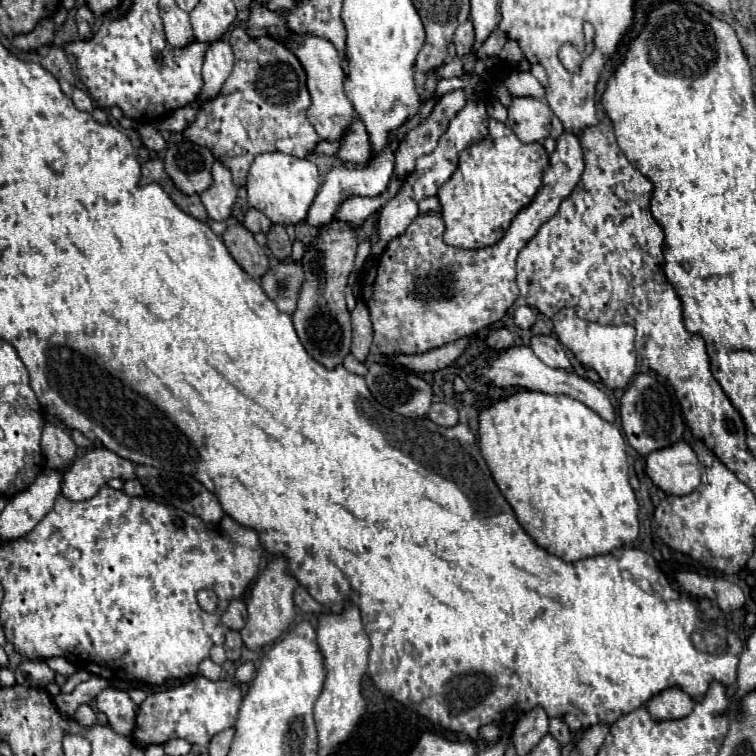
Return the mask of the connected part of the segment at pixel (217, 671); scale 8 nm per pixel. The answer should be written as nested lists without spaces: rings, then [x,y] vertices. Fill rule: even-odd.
[[[205,659],[201,665],[199,665],[199,673],[211,681],[217,681],[221,677],[221,667],[217,663],[213,663],[211,659]]]

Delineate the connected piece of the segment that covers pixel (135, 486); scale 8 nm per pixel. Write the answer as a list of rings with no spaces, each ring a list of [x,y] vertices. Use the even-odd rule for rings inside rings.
[[[129,479],[129,481],[125,481],[123,493],[127,493],[129,497],[143,497],[143,495],[145,495],[143,485],[141,485],[137,479]]]

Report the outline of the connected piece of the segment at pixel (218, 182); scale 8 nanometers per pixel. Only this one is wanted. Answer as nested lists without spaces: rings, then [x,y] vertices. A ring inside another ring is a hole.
[[[221,161],[213,163],[213,179],[215,183],[201,193],[201,201],[211,219],[225,221],[237,201],[237,187],[233,183],[231,171]]]

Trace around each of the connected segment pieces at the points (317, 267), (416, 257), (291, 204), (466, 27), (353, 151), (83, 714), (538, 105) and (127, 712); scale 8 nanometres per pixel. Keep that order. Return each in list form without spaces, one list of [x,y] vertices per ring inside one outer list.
[[[331,221],[319,227],[301,259],[303,285],[299,291],[297,309],[291,317],[307,353],[327,369],[343,363],[351,347],[351,319],[345,307],[345,287],[355,269],[357,245],[357,231],[353,225],[347,225],[345,221]]]
[[[563,133],[543,173],[543,187],[535,199],[515,215],[503,239],[491,247],[465,251],[445,245],[441,239],[445,229],[441,215],[417,215],[407,231],[387,245],[361,281],[361,297],[369,309],[375,333],[371,353],[425,353],[501,321],[519,297],[515,259],[579,183],[583,173],[581,157],[579,139],[571,133]]]
[[[261,153],[251,163],[245,189],[247,189],[249,207],[259,209],[273,223],[297,225],[305,221],[307,211],[317,195],[319,173],[317,167],[307,159],[299,159],[285,153]]]
[[[467,19],[465,23],[461,23],[455,31],[455,37],[453,37],[453,43],[455,43],[455,49],[457,49],[457,57],[469,53],[473,49],[473,41],[475,39],[475,29],[473,29],[473,23]]]
[[[359,117],[353,119],[351,127],[347,129],[345,137],[343,137],[343,149],[335,155],[343,161],[351,161],[351,163],[369,163],[373,159],[373,145],[371,145],[371,137],[363,125],[363,121]]]
[[[81,705],[81,707],[75,711],[73,719],[75,719],[79,725],[83,725],[83,727],[91,727],[91,725],[95,723],[95,713],[93,713],[93,709],[91,709],[89,705]]]
[[[515,97],[509,107],[507,125],[523,143],[535,143],[549,137],[551,109],[545,101],[533,97]]]
[[[103,689],[97,695],[97,709],[103,711],[109,719],[111,729],[119,735],[131,735],[135,727],[135,715],[137,715],[137,705],[131,701],[127,691],[121,689]]]

